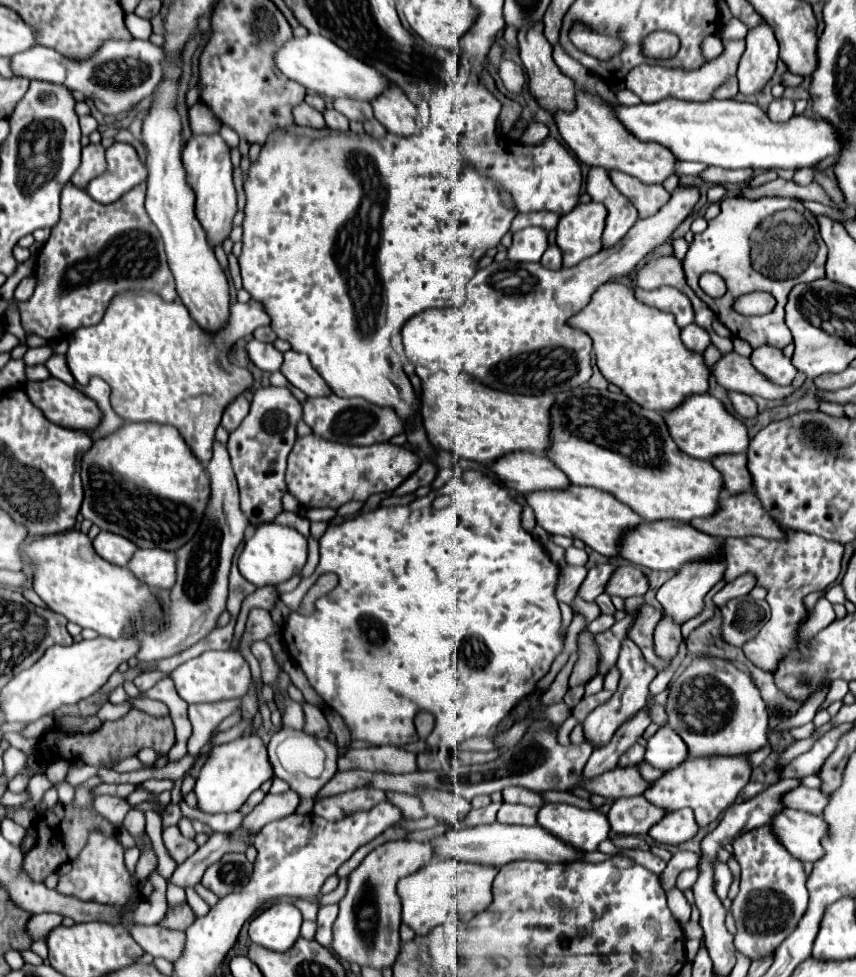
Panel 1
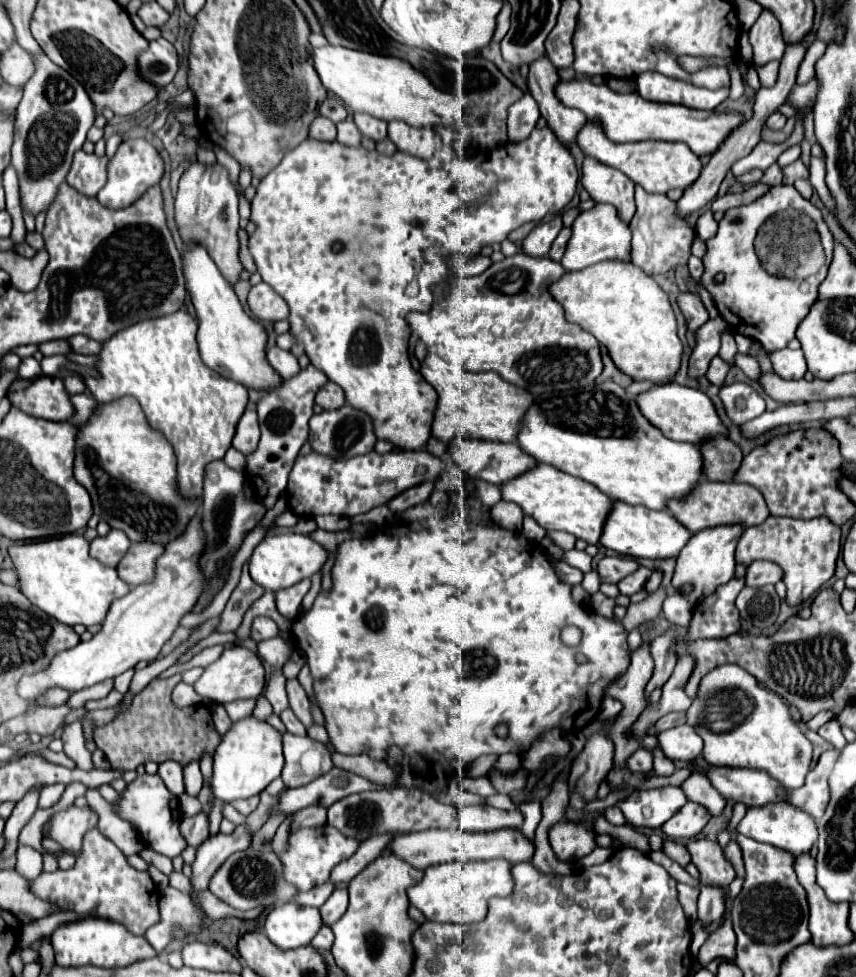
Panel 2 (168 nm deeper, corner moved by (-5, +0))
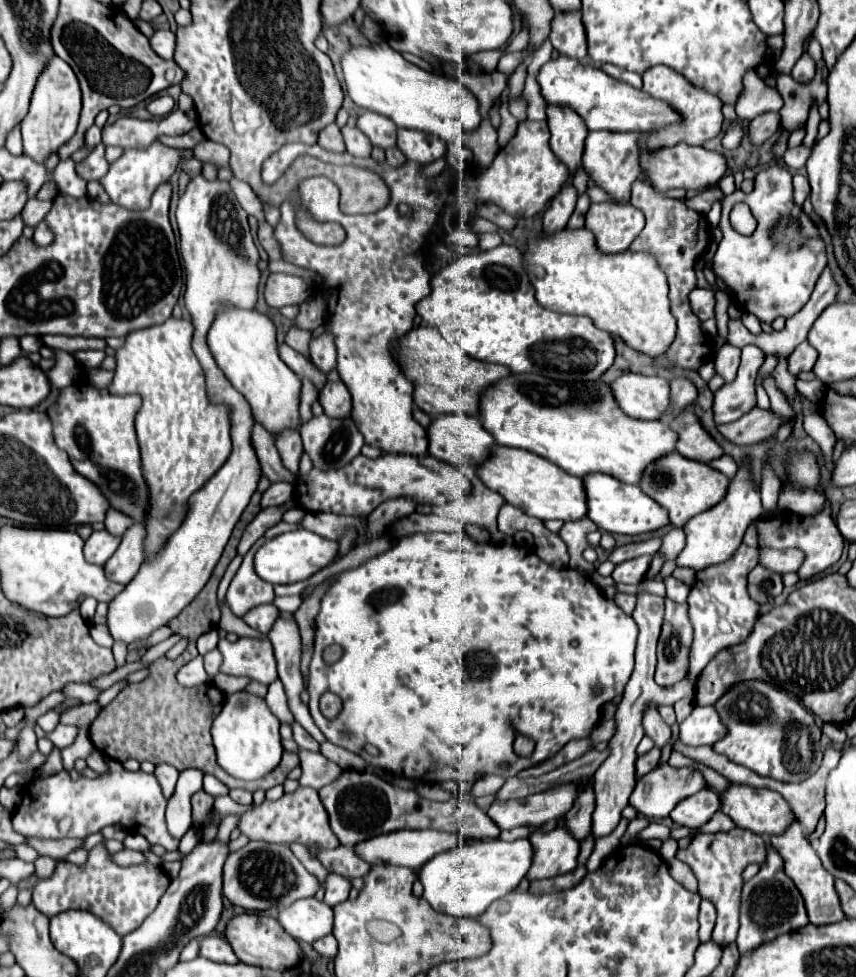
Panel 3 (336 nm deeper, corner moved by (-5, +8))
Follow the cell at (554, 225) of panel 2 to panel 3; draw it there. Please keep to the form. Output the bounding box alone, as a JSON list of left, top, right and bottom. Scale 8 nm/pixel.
[543,186,577,234]

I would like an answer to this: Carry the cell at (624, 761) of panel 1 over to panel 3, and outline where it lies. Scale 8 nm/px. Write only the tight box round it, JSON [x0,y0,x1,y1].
[637,748,661,776]

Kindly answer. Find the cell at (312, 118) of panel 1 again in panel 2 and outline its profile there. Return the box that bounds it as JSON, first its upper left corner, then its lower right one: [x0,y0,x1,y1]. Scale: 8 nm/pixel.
[309,116,337,142]

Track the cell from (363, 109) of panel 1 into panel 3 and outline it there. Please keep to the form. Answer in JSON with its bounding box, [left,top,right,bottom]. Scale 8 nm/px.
[357,112,397,148]

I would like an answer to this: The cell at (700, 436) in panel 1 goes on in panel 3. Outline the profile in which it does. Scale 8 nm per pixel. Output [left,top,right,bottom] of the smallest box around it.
[611,374,671,420]

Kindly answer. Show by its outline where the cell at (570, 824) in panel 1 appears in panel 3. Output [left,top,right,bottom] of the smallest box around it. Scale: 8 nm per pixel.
[527,826,581,880]

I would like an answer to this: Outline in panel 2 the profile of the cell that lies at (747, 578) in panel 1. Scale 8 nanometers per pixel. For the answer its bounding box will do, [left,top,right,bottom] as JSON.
[747,560,783,586]

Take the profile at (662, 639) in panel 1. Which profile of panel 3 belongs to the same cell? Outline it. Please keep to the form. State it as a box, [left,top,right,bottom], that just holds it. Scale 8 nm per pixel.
[665,578,691,604]

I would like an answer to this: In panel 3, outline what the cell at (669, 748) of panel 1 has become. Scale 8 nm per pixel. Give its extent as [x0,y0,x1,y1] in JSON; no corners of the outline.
[679,706,725,746]

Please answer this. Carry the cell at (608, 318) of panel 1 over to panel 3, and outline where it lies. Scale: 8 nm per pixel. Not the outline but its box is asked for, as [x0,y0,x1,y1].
[525,228,675,358]

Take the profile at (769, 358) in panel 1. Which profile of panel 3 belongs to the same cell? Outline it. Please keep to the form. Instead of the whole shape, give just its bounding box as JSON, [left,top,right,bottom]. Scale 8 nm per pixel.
[787,342,817,376]

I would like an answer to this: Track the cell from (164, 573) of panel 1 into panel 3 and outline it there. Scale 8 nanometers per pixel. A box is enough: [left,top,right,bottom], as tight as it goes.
[105,524,145,584]

